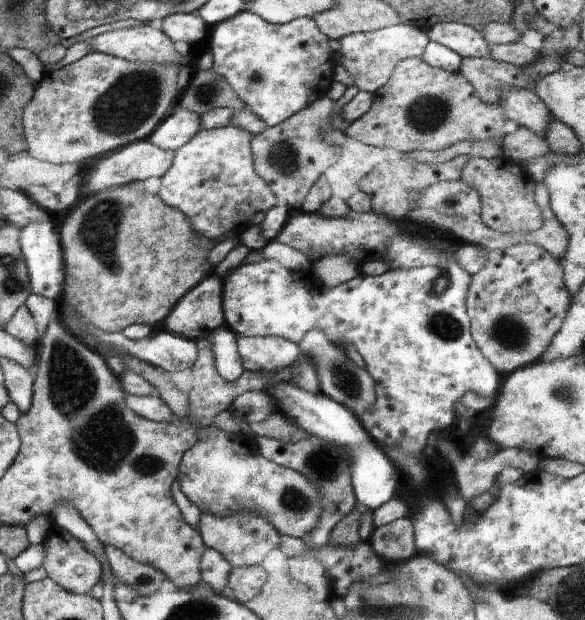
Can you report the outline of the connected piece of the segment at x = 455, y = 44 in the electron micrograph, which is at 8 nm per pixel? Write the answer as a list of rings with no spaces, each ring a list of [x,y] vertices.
[[[438,22],[428,31],[430,42],[445,45],[461,58],[490,58],[489,43],[482,34],[468,24]]]

